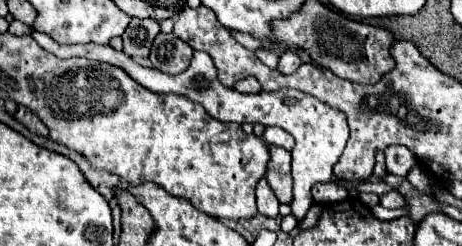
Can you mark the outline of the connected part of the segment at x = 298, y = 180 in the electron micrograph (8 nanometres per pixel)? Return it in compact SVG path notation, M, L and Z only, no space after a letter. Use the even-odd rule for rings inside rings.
M33 32L31 34L35 38L35 42L55 54L57 58L73 58L73 56L83 56L89 60L97 60L97 62L107 62L113 64L117 68L123 68L135 82L139 82L143 88L155 92L155 94L179 94L179 96L187 96L189 100L201 104L209 116L221 120L221 122L261 122L263 126L279 126L283 130L287 130L293 138L295 138L295 148L293 148L293 202L291 202L291 210L297 216L297 222L303 220L305 212L309 210L309 206L313 204L311 198L311 188L315 184L321 182L331 182L333 178L333 166L337 164L345 142L349 138L349 130L347 130L347 118L343 112L319 102L317 98L299 92L299 90L277 90L277 92L257 92L251 96L245 96L233 88L225 88L219 78L217 78L217 70L215 64L211 60L211 56L207 52L193 52L191 58L191 66L177 76L165 74L161 70L155 68L145 68L139 66L137 62L133 62L127 54L113 50L111 46L103 46L103 44L83 44L83 46L63 46L59 42L55 42L51 36L43 34L43 32Z

